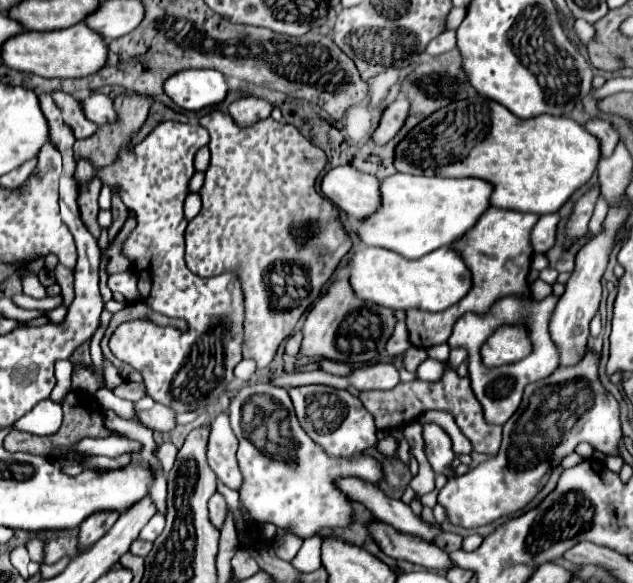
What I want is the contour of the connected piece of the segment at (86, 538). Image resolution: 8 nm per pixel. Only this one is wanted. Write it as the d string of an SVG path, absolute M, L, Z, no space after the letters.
M100 512L100 514L92 514L92 518L84 520L80 524L80 534L78 534L78 550L84 552L90 546L94 546L118 520L116 512Z

